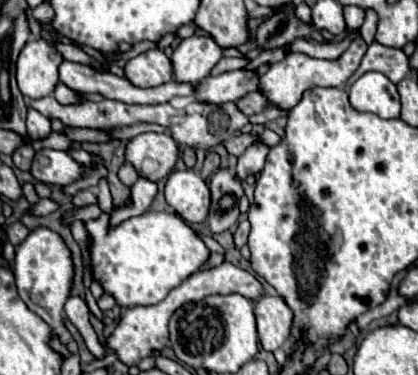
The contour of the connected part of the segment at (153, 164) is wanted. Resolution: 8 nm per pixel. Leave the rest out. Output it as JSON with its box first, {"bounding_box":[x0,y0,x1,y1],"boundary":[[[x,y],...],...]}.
{"bounding_box":[125,134,179,182],"boundary":[[[139,134],[127,142],[125,162],[129,162],[139,176],[145,176],[151,182],[157,182],[175,166],[179,156],[179,146],[169,134]]]}

